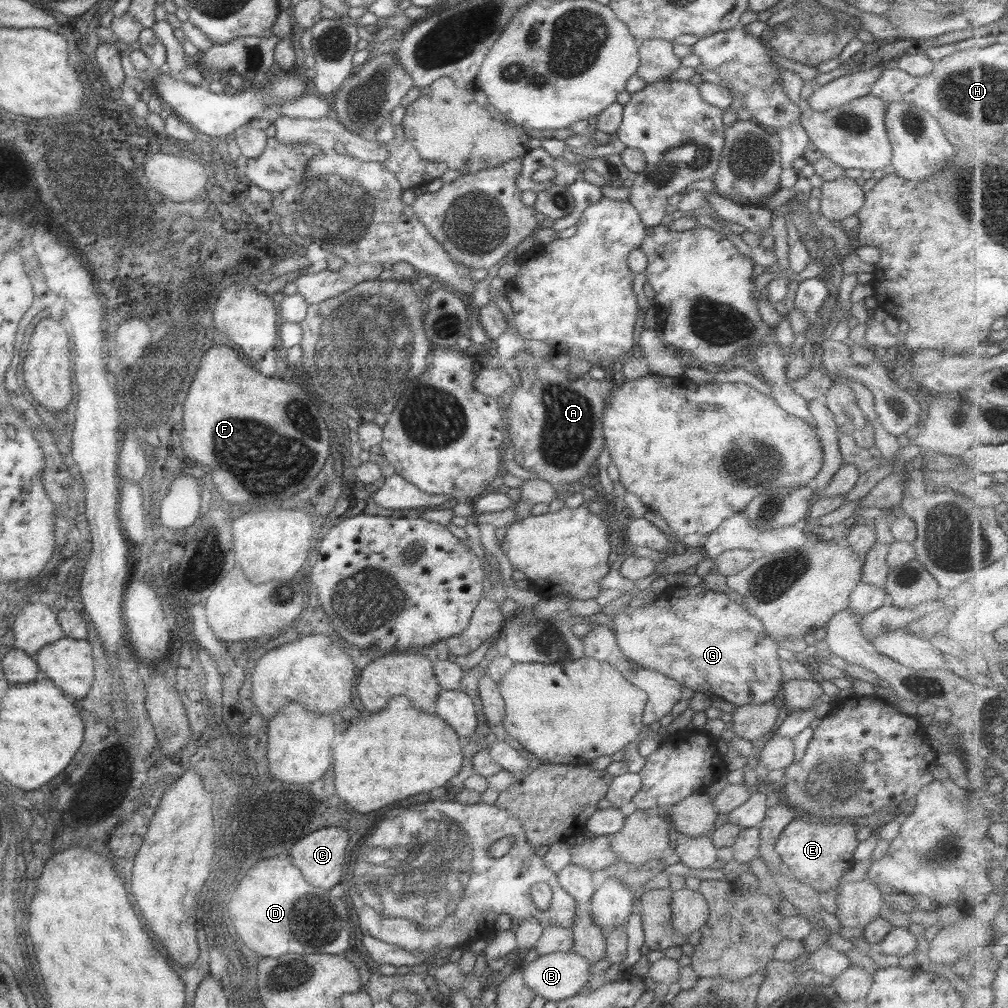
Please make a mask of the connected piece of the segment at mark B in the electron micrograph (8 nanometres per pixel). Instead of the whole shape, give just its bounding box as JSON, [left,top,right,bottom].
[519,951,589,1002]

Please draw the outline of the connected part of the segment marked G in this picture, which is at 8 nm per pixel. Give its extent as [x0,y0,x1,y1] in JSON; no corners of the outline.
[608,582,784,707]

